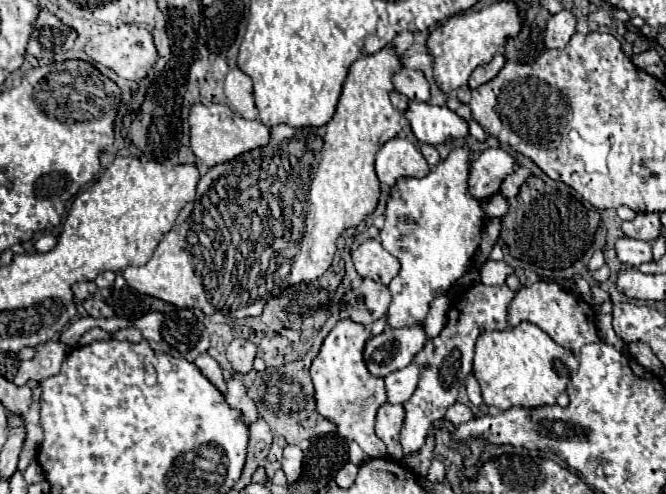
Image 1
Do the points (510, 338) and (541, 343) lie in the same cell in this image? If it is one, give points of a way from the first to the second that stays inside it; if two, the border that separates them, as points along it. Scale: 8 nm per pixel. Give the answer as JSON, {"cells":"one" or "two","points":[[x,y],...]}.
{"cells":"one","points":[[542,344]]}

